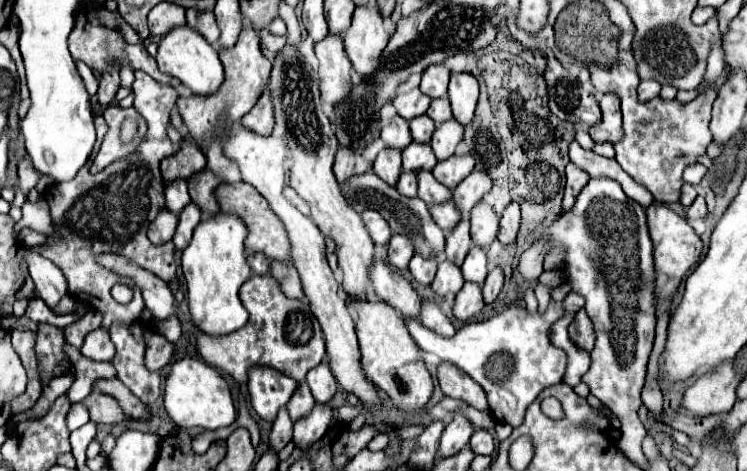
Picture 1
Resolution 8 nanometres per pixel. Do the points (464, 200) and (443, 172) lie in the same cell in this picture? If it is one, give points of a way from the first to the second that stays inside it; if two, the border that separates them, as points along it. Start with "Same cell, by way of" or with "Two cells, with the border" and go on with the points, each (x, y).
Two cells, with the border (452, 190), (455, 190), (455, 187), (461, 181), (464, 181), (465, 177), (468, 177), (474, 171), (474, 168), (477, 167)

